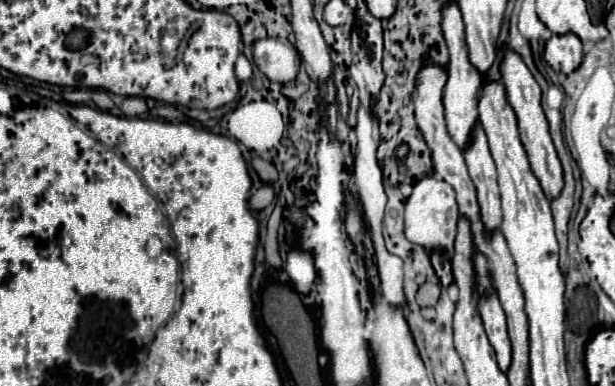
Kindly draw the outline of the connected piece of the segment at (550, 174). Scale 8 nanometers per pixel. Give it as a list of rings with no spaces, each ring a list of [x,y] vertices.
[[[508,45],[504,47],[504,57],[502,57],[502,63],[500,63],[500,75],[502,75],[502,85],[506,89],[506,99],[508,99],[510,107],[514,109],[514,113],[518,117],[520,139],[522,139],[524,149],[528,153],[532,171],[538,177],[538,181],[540,181],[546,197],[554,199],[554,197],[560,195],[562,185],[564,185],[562,183],[562,165],[560,165],[560,159],[556,155],[554,143],[550,139],[548,121],[546,121],[542,105],[540,105],[540,87],[538,87],[536,79],[532,77],[530,69],[526,67],[526,63],[522,61],[522,57],[514,49],[510,49]]]

